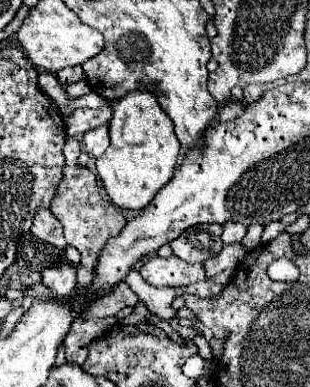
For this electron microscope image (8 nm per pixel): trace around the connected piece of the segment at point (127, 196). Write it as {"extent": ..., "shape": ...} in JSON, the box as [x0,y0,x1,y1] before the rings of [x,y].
{"extent":[96,91,180,209],"shape":[[[130,91],[110,103],[110,107],[110,147],[96,161],[98,175],[112,203],[122,209],[142,209],[174,177],[180,143],[172,131],[170,117],[162,111],[158,97],[150,95],[150,91]]]}

